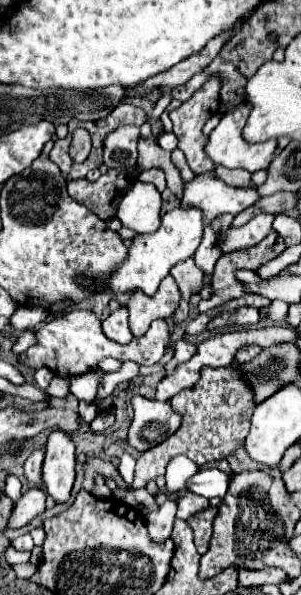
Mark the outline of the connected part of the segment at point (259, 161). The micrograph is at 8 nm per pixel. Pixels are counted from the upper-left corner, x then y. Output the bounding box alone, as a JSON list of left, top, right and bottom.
[204,103,276,173]

